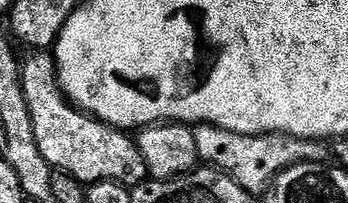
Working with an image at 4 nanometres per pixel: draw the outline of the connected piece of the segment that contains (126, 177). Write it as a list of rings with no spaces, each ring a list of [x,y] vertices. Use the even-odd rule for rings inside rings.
[[[32,53],[28,60],[20,64],[22,93],[25,94],[26,105],[29,107],[30,120],[33,121],[34,139],[38,150],[52,167],[53,172],[74,177],[80,183],[91,185],[98,181],[114,181],[123,187],[139,187],[149,178],[146,161],[142,161],[142,153],[138,149],[135,138],[129,132],[118,127],[110,127],[100,119],[86,111],[80,110],[75,103],[69,101],[67,95],[60,90],[60,78],[56,75],[56,61],[48,53]]]

